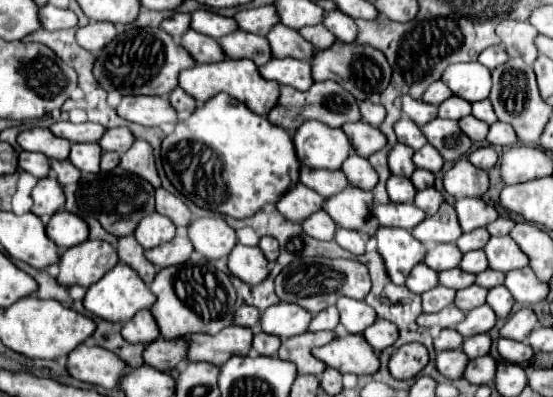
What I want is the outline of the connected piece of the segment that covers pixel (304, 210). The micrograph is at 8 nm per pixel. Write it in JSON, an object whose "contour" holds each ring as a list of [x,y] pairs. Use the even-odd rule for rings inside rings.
{"contour":[[[297,183],[293,189],[289,189],[279,201],[277,209],[281,215],[285,215],[289,221],[299,223],[301,219],[307,219],[313,215],[313,211],[319,211],[323,203],[323,197],[317,195],[313,189],[305,187],[303,183]]]}

